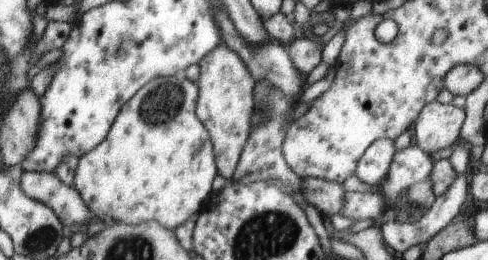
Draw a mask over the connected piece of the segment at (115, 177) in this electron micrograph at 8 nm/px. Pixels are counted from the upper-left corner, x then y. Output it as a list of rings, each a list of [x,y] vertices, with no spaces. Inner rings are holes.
[[[182,73],[169,78],[153,78],[125,102],[105,140],[91,152],[85,152],[75,170],[73,186],[89,208],[91,218],[101,220],[105,227],[155,221],[167,230],[174,230],[200,212],[213,189],[218,168],[211,137],[196,115],[198,96],[197,82]]]

